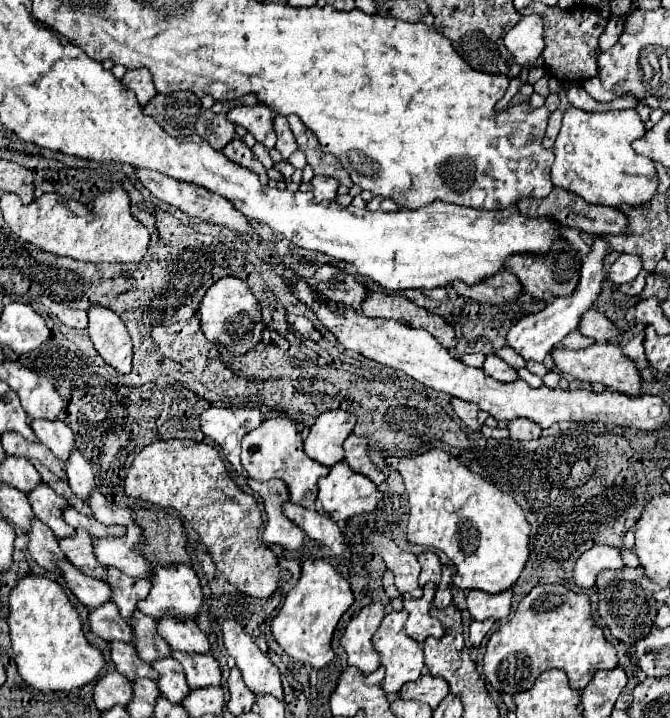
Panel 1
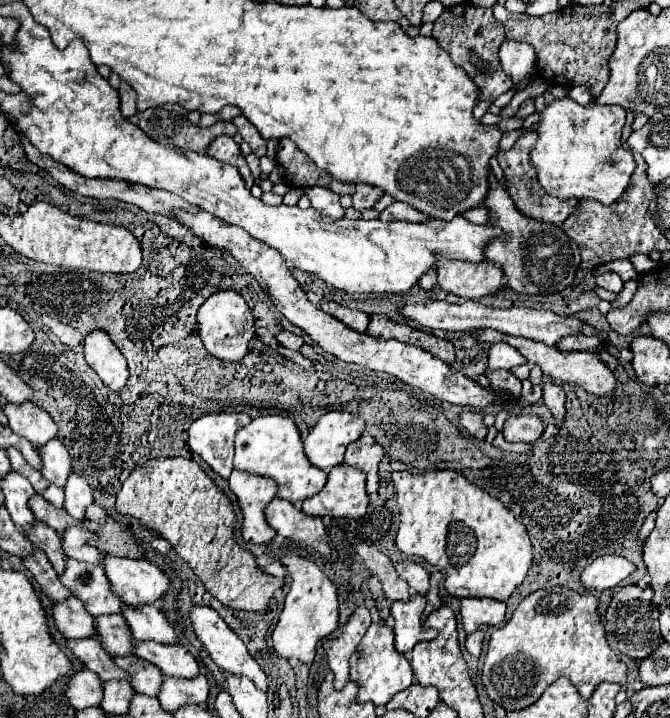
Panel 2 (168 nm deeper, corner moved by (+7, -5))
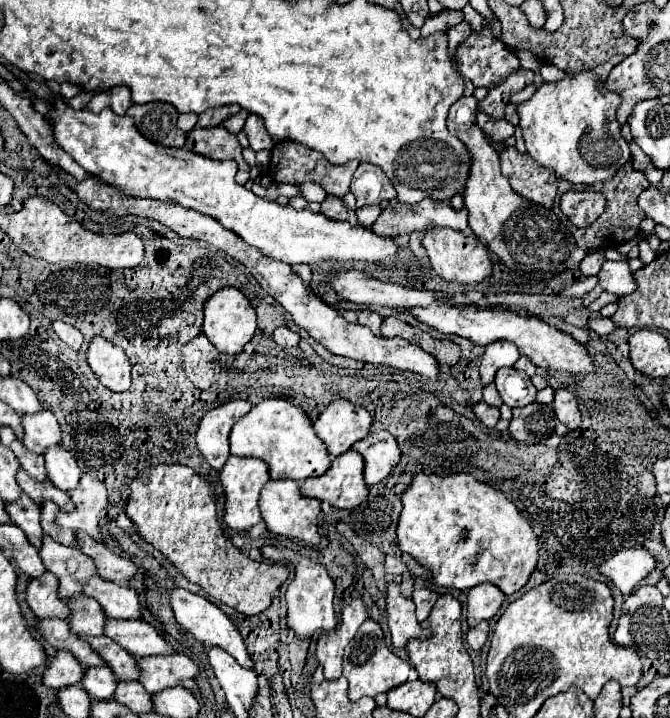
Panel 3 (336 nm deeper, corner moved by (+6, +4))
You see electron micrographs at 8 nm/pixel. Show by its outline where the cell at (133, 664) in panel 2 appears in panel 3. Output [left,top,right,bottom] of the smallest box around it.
[84,635,140,681]

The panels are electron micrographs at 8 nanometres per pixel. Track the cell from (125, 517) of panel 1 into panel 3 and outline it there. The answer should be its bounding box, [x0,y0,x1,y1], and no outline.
[44,447,82,491]

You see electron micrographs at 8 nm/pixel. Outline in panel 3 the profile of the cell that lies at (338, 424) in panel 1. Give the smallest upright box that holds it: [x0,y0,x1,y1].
[314,399,372,457]

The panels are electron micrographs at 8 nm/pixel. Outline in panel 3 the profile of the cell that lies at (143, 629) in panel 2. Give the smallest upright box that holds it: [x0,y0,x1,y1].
[84,577,142,619]

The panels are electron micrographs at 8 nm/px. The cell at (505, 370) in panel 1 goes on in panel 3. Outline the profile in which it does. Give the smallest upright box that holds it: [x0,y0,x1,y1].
[494,367,536,407]

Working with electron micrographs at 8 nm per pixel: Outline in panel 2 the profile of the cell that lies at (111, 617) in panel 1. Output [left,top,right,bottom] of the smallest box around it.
[53,596,95,638]

